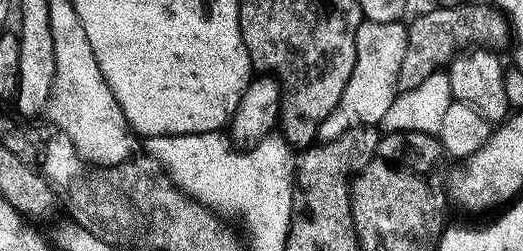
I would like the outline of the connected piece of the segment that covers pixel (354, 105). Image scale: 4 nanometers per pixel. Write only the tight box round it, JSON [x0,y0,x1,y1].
[319,20,409,144]

